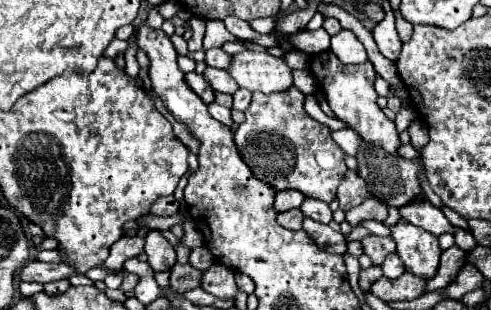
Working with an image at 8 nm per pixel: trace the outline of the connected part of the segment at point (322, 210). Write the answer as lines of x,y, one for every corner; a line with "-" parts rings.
306,198
306,200
302,202
300,210
302,210
304,216
308,216
308,218
312,218
312,220
316,220
316,222
322,222
322,224
330,224
330,220
332,220
332,210
330,210
328,204
322,202
322,200

